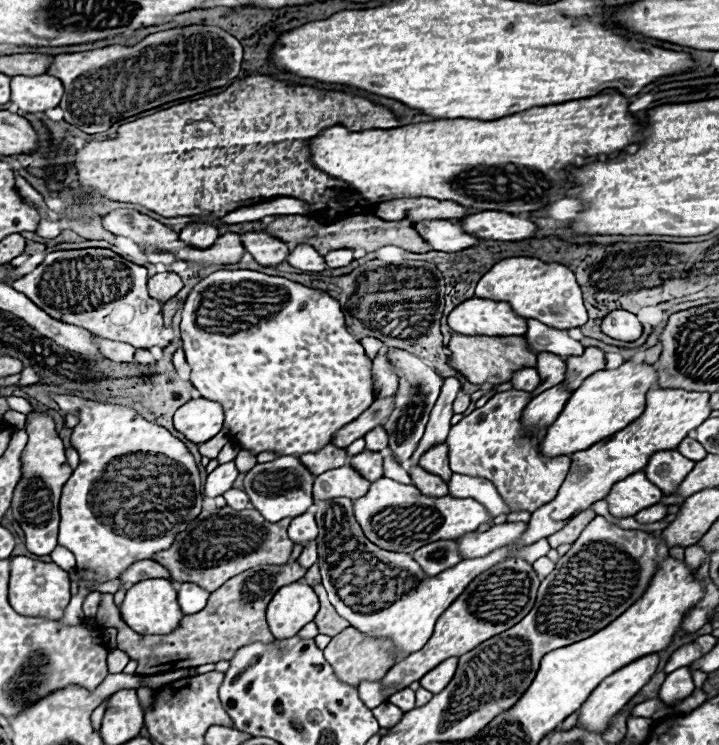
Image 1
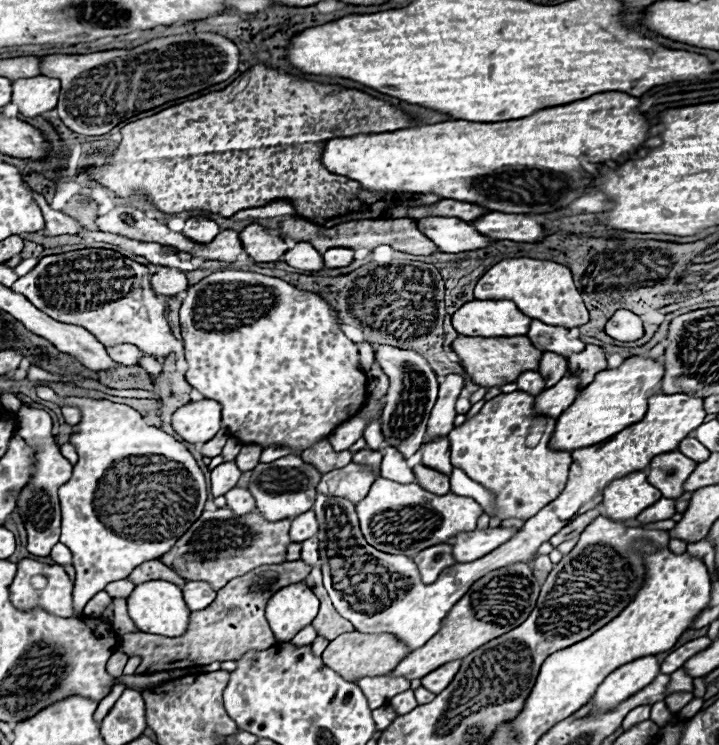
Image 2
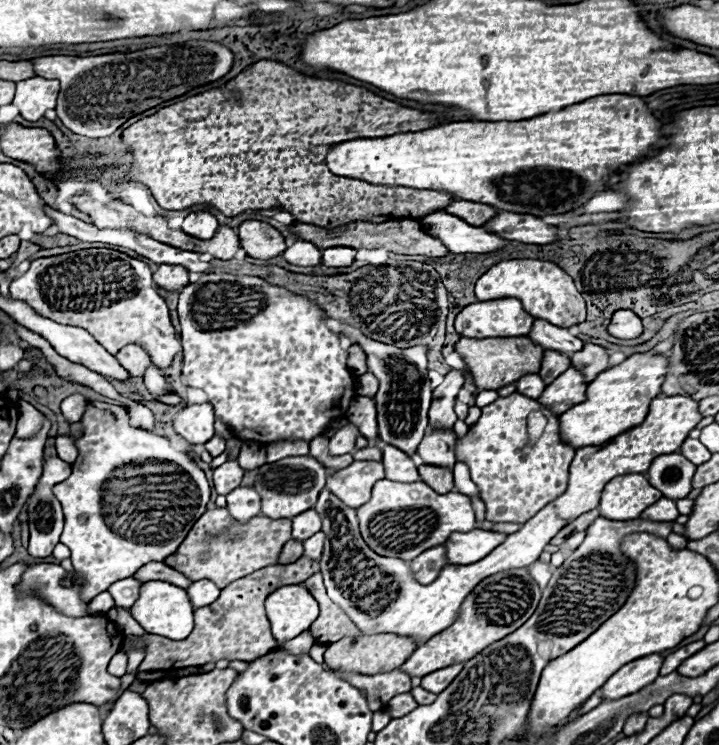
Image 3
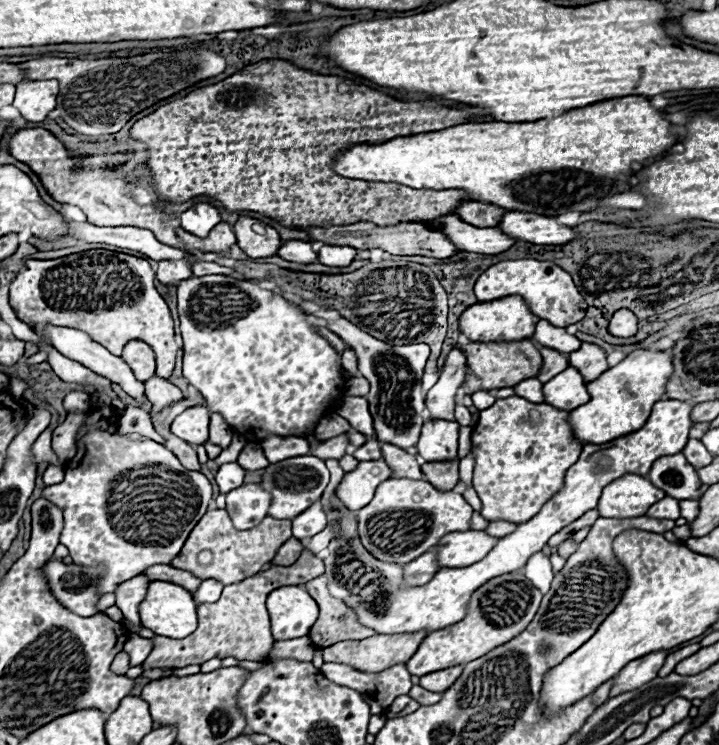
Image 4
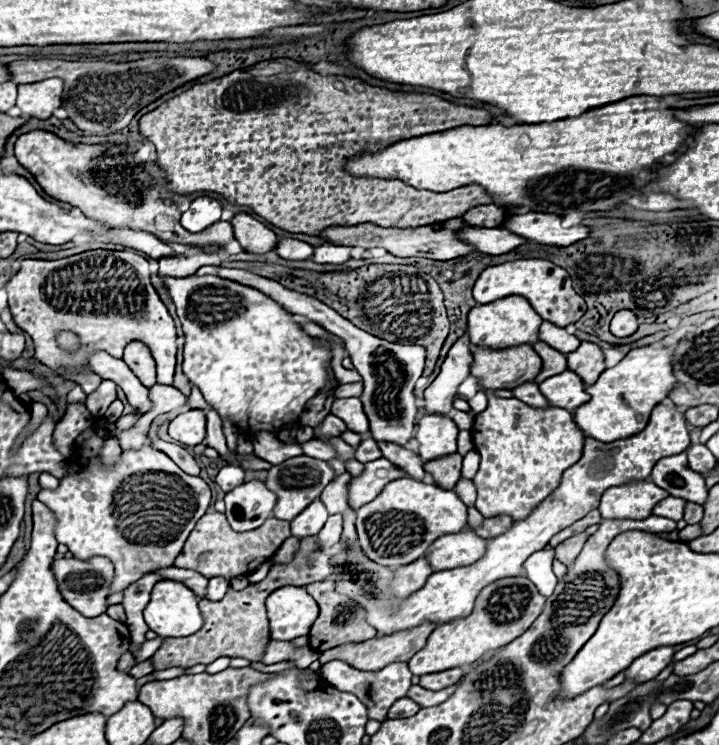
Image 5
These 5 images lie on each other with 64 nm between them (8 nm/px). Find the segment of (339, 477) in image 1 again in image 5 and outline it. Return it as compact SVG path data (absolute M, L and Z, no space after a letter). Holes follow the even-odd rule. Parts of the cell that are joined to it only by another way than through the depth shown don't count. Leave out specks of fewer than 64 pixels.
M386 458L366 462L364 472L360 476L352 476L352 480L348 482L348 504L358 510L362 504L374 500L380 494L380 488L388 484L388 480L396 480L400 476L406 474L390 464Z

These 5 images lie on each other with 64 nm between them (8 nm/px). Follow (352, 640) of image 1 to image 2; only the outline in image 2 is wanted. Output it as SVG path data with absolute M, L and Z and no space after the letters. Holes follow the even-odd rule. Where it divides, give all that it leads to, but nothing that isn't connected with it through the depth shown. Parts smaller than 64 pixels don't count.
M356 630L332 640L322 654L324 664L328 664L348 682L356 682L360 680L360 676L384 676L392 672L392 668L396 668L396 664L404 656L408 656L408 648L404 648L400 640L396 640L392 634L364 634Z

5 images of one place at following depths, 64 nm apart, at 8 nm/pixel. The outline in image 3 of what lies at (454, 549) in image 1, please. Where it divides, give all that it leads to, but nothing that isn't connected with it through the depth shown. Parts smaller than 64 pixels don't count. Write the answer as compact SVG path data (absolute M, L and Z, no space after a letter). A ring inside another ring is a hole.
M444 546L428 548L410 562L414 576L416 576L416 580L420 580L420 584L430 584L432 580L436 580L436 576L440 574L440 570L446 564L448 564L448 560L446 560L446 548Z

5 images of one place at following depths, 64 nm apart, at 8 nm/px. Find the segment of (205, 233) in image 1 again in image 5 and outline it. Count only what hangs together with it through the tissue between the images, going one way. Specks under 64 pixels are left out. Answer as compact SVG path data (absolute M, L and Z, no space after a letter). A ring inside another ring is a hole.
M196 198L190 208L182 214L180 224L188 230L188 232L202 232L208 226L220 222L220 212L222 212L222 204L218 200L212 198Z

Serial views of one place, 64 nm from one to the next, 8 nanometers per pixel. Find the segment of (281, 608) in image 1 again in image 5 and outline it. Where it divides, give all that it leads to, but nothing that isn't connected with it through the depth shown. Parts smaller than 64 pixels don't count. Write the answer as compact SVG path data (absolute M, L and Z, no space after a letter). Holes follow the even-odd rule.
M284 586L266 600L270 618L270 638L294 640L308 636L310 626L318 618L318 604L304 586Z

